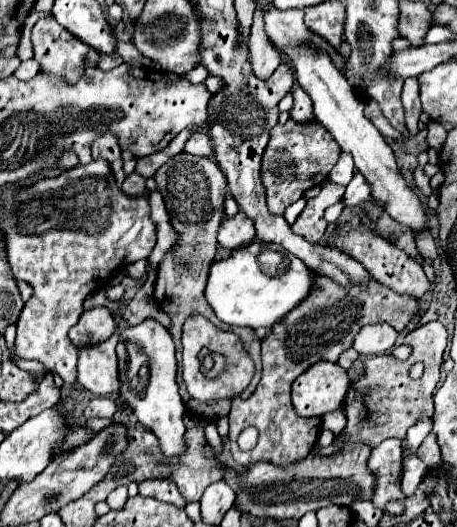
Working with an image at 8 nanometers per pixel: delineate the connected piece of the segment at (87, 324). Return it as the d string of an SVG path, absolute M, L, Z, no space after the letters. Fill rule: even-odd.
M91 308L81 314L79 322L69 330L69 338L75 346L97 344L111 338L115 332L115 320L109 308Z

